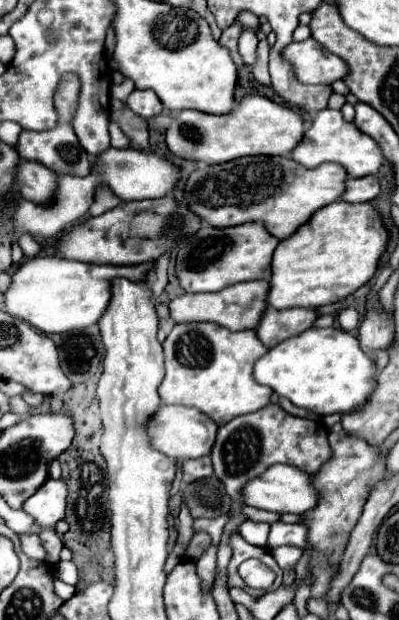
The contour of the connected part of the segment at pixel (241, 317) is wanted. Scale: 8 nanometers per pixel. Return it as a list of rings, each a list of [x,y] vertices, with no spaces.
[[[253,280],[243,284],[227,286],[219,292],[211,294],[183,294],[169,304],[173,322],[217,322],[229,330],[247,330],[257,328],[265,308],[267,308],[267,294],[269,294],[269,280]]]

